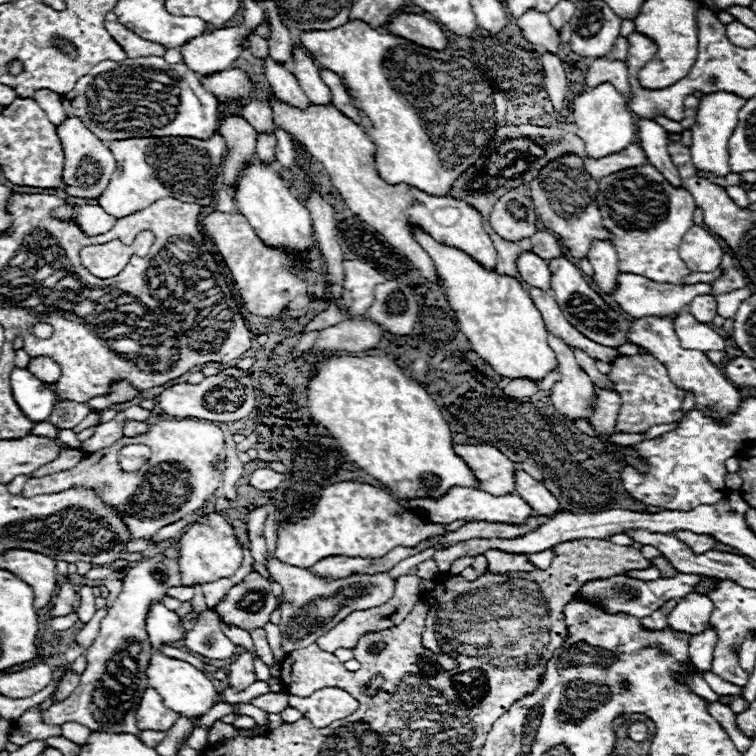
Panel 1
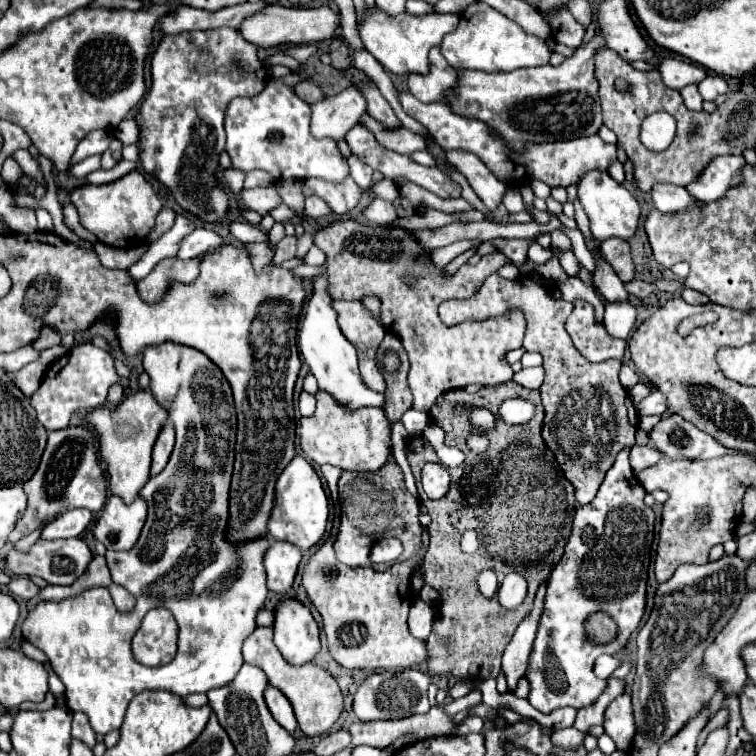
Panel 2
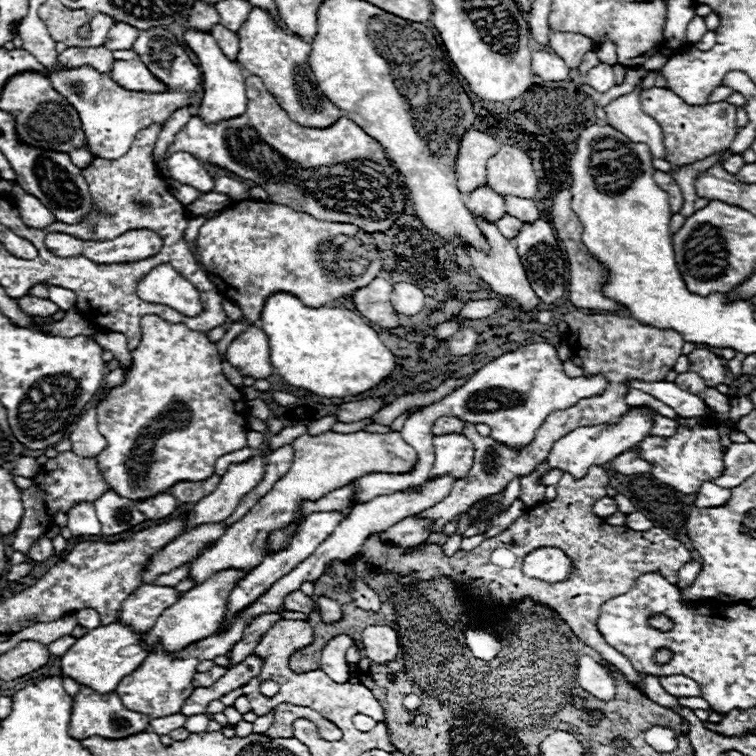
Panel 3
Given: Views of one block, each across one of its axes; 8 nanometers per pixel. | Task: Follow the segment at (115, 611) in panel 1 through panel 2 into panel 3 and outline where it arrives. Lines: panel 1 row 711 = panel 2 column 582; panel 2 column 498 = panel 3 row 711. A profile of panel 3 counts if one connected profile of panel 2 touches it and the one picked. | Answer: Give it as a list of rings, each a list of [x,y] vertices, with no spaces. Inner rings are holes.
[[[80,686],[80,692],[74,696],[74,716],[70,718],[70,736],[74,736],[76,740],[84,740],[90,736],[120,740],[120,738],[126,738],[132,734],[146,732],[148,728],[150,728],[150,718],[142,716],[140,712],[128,710],[116,692],[100,696],[92,688]]]

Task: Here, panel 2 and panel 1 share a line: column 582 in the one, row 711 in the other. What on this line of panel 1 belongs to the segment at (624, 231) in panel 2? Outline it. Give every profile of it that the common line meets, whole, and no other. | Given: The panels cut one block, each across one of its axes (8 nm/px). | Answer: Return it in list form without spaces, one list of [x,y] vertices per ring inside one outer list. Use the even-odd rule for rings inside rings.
[[[154,654],[150,658],[150,668],[146,672],[148,672],[146,676],[148,676],[150,688],[156,688],[156,692],[162,696],[166,708],[178,712],[180,716],[184,716],[188,720],[194,720],[194,718],[202,716],[204,712],[208,712],[220,700],[220,694],[214,688],[212,680],[188,662],[168,658],[168,656],[162,656],[162,654]]]

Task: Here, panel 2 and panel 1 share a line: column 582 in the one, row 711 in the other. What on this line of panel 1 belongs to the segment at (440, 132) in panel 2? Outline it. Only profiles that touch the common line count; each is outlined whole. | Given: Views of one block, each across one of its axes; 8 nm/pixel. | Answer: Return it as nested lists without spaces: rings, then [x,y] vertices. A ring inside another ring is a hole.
[[[146,688],[136,712],[138,728],[162,728],[162,732],[166,732],[178,718],[180,716],[176,712],[164,706],[162,698],[154,688]]]

